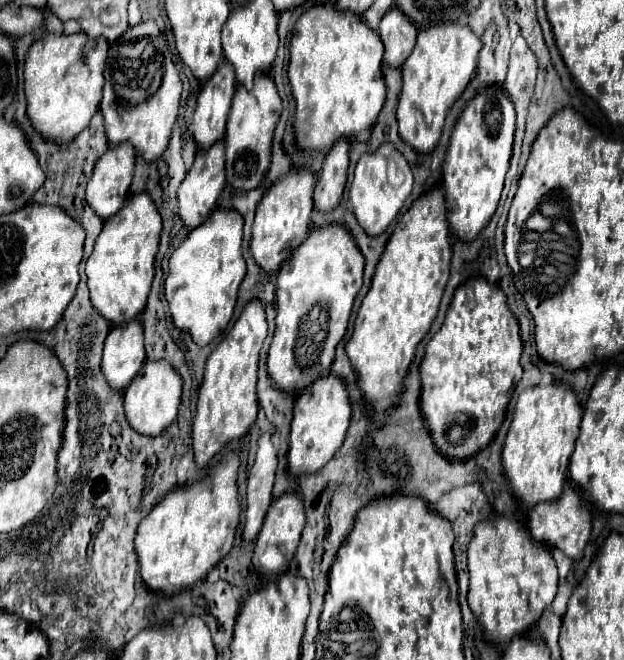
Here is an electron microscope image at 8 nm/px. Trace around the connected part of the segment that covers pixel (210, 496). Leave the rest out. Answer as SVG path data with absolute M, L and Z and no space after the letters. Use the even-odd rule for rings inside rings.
M229 452L199 482L171 490L137 528L135 552L141 576L151 590L175 594L203 580L209 570L231 550L239 526L241 504L237 496L239 454Z

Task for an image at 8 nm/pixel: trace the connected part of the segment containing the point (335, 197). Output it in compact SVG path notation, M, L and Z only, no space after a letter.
M339 138L327 152L317 186L315 186L315 208L321 212L333 210L345 190L349 166L349 140Z

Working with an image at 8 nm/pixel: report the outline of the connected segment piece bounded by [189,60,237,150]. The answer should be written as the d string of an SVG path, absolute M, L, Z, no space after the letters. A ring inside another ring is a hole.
M227 60L221 62L217 72L203 84L197 98L193 122L189 126L201 150L207 150L207 146L213 146L213 142L225 136L227 114L231 110L231 98L235 94L235 88L235 70Z

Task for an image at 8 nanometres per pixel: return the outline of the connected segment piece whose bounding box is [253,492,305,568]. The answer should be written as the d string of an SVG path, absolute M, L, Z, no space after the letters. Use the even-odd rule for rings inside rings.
M285 492L279 498L275 498L267 510L265 524L255 542L255 556L253 556L255 568L259 568L259 556L271 544L281 548L287 560L291 560L297 542L301 538L303 526L305 526L305 506L299 494Z

